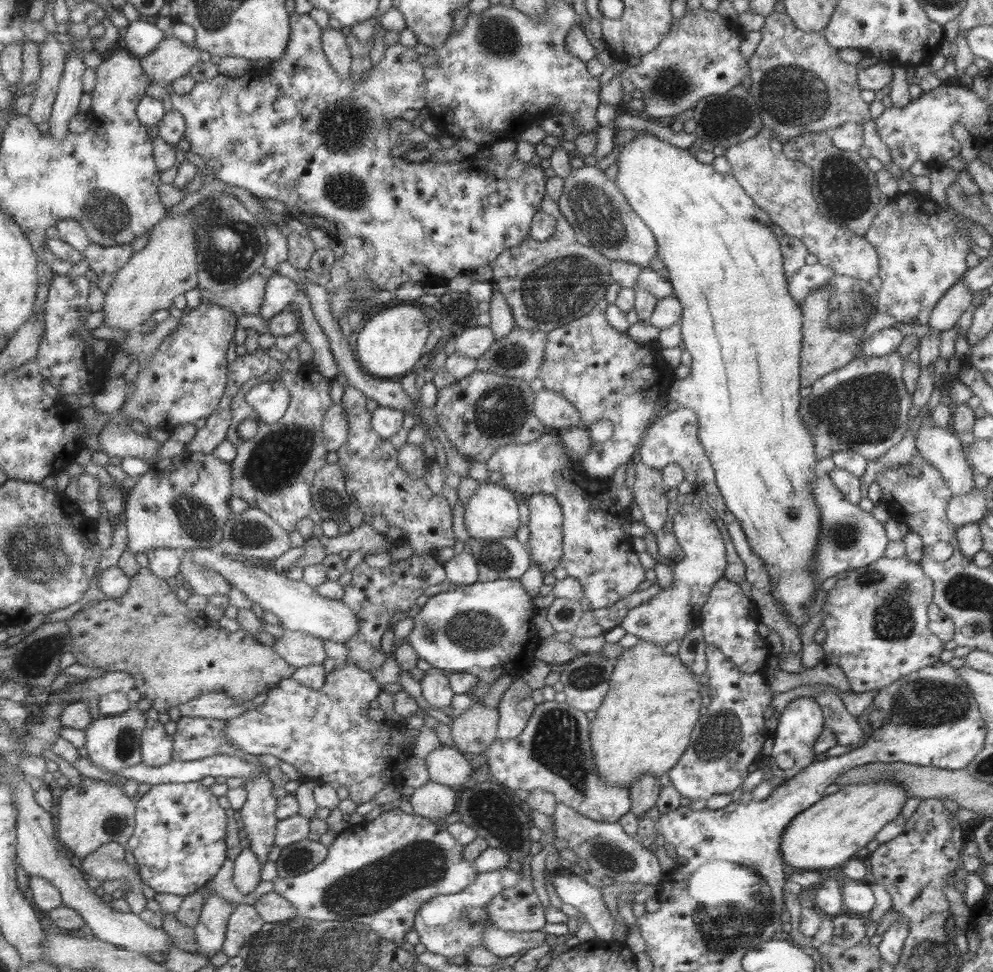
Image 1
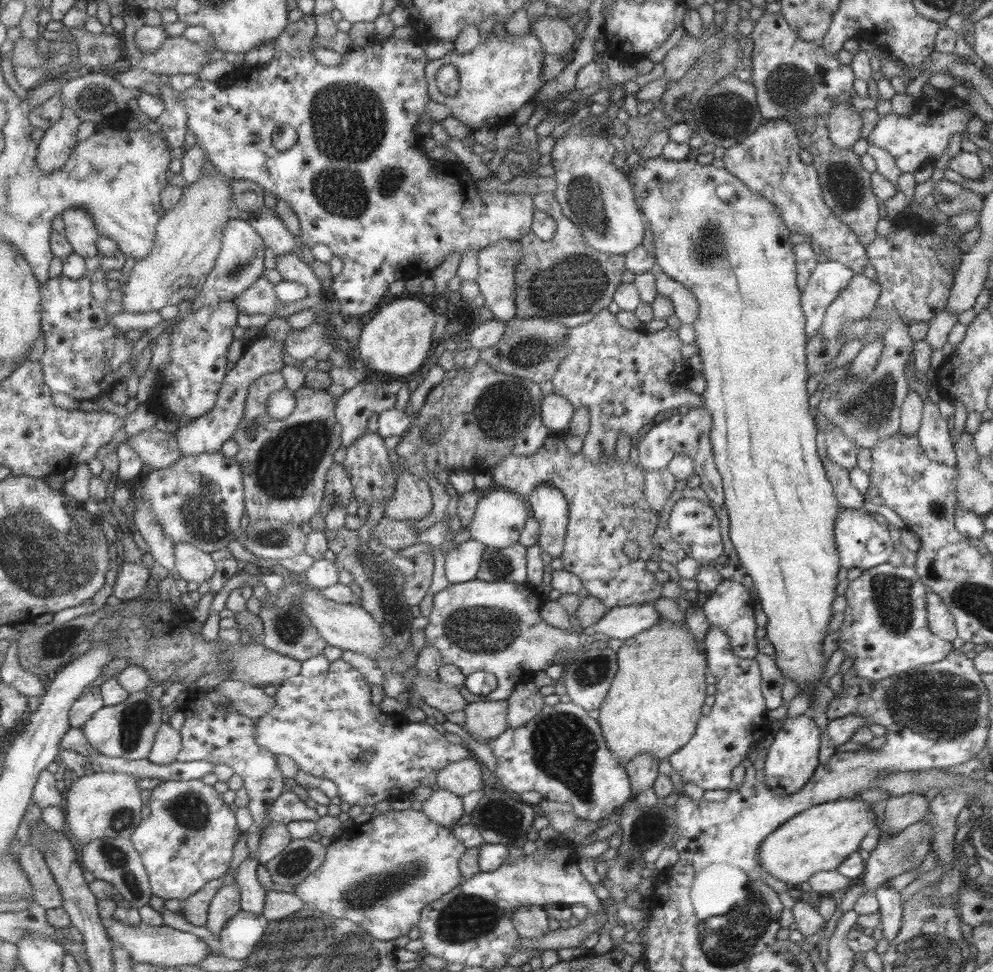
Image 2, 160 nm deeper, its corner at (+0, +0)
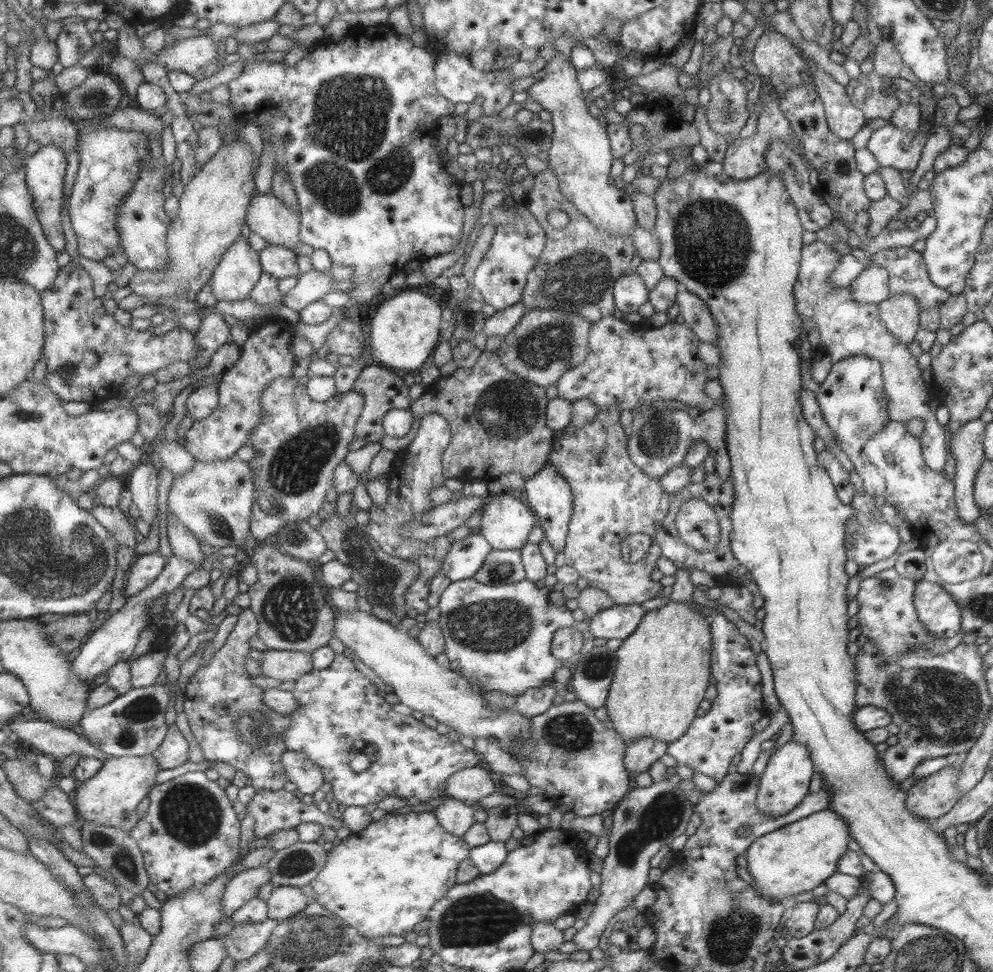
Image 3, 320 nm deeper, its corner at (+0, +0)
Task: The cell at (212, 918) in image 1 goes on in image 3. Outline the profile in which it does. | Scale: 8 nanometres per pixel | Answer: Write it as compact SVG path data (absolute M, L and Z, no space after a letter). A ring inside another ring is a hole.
M268 864L239 871L227 885L223 895L223 920L231 922L235 912L249 900L259 895L261 887L272 880L272 872Z

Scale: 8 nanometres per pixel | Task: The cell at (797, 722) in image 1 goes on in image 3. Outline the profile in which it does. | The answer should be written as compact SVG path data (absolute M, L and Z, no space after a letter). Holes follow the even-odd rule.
M790 740L778 746L768 758L765 770L759 775L756 792L758 813L777 818L791 812L809 792L811 776L813 776L813 765L804 744Z

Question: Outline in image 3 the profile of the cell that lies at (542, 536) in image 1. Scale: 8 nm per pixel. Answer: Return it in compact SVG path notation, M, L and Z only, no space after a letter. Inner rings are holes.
M545 466L535 472L531 478L523 480L523 490L520 495L528 508L536 515L537 525L544 531L544 537L553 547L554 552L562 552L568 522L573 512L572 496L567 482L551 466Z

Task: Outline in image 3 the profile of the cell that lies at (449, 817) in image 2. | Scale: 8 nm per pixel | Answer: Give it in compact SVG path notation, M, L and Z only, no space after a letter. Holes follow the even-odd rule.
M455 798L447 799L433 809L433 814L445 832L459 837L463 836L474 823L473 813L472 807Z

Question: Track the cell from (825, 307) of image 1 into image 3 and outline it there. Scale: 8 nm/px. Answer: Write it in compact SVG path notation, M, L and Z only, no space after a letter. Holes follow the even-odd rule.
M871 263L850 284L850 295L855 302L877 304L885 300L889 292L888 272Z

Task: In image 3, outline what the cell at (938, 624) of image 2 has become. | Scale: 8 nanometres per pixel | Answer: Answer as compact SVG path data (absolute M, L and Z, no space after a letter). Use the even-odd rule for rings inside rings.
M925 579L914 581L913 606L917 620L934 632L936 638L949 638L960 631L960 608L956 600L940 585Z

